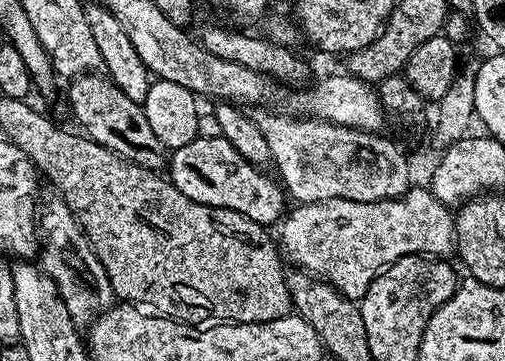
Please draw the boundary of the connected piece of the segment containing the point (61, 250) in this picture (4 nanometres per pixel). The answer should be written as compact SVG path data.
M51 196L44 206L38 207L37 238L41 246L43 242L43 251L37 257L38 265L55 282L61 300L75 322L87 324L98 318L113 302L109 276L105 276L101 260L97 260L85 232L62 198Z

